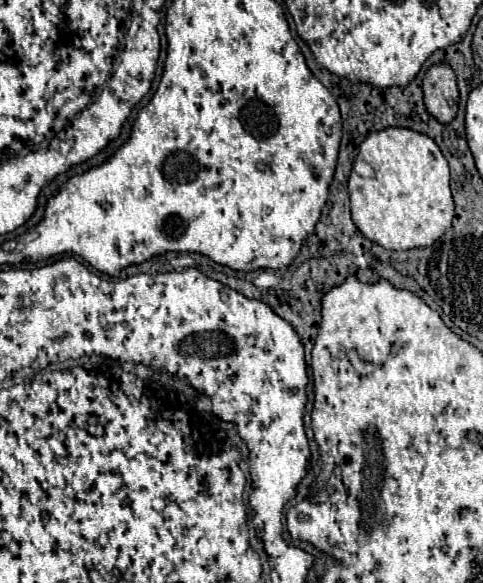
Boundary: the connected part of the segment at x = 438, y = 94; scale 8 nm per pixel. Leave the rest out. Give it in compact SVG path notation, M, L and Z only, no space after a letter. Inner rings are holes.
M447 64L431 66L423 80L427 112L441 124L449 124L457 116L459 90L455 72Z

